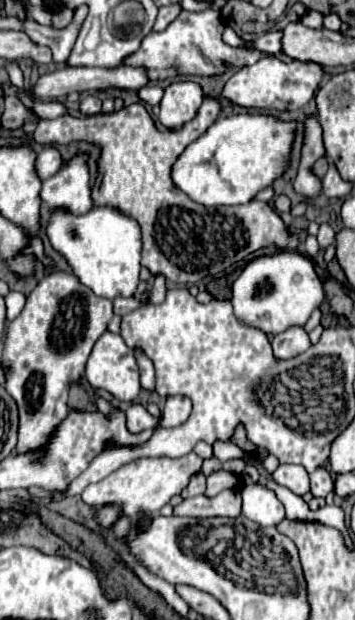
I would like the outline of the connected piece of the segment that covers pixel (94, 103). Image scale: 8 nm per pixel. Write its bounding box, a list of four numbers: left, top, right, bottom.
[80,95,102,114]

